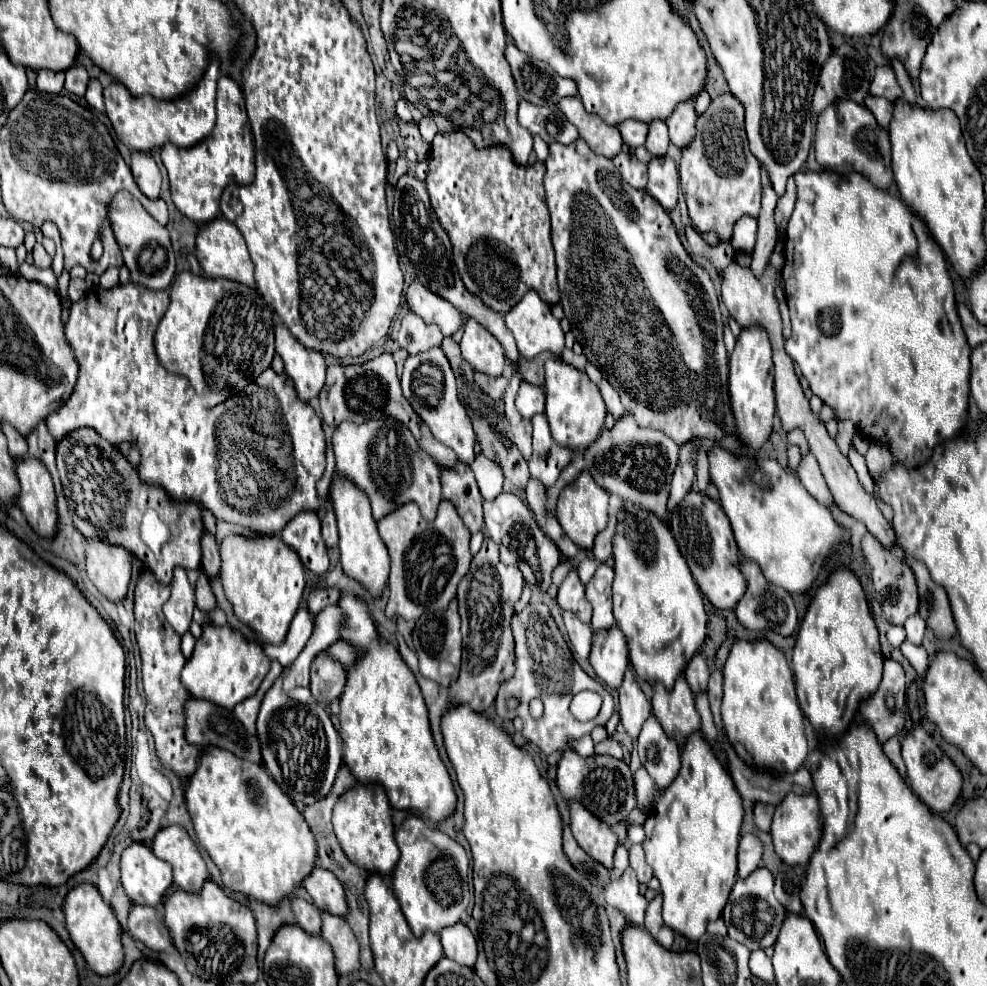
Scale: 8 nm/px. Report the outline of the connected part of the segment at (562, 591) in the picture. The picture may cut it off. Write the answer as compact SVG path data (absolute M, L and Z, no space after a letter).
M571 571L565 581L559 585L557 603L561 609L573 611L583 623L591 623L591 605L585 597L585 585L581 583L579 575Z

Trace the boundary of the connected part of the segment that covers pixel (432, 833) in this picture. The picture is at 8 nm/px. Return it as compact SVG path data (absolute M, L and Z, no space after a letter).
M415 815L401 823L395 839L401 857L393 871L393 889L415 937L421 937L425 931L439 933L443 927L459 923L471 897L467 883L469 859L465 849L449 835L425 825Z

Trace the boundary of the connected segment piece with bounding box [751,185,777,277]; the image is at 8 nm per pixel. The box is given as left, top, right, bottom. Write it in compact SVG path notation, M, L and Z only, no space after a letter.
M771 185L763 187L761 195L761 215L759 215L759 233L757 233L757 245L751 255L751 271L755 277L759 277L765 269L765 263L769 255L773 253L773 247L777 243L777 223L775 223L775 207L777 207L777 195Z

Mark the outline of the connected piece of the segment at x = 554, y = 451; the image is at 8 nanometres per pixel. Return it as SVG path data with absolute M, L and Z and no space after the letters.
M541 413L531 419L533 421L533 453L529 457L529 471L533 479L539 479L545 487L551 487L561 469L571 461L573 451L557 445L551 437L551 429L547 417Z

